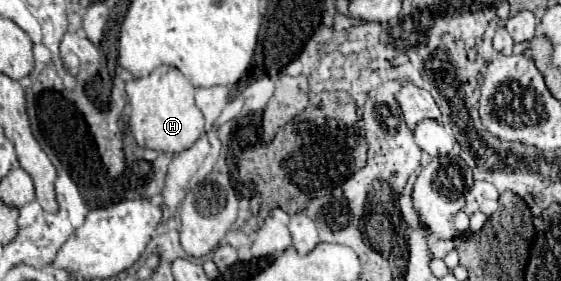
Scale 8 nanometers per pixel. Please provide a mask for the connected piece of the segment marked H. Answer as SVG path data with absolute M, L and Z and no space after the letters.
M160 65L156 69L164 71L152 71L148 77L130 79L126 83L130 101L130 131L140 147L174 155L188 149L204 133L204 117L194 103L196 89L192 83L176 67Z

